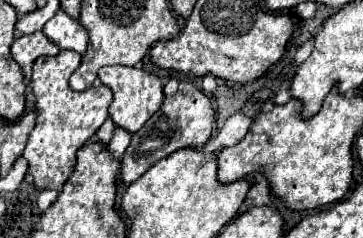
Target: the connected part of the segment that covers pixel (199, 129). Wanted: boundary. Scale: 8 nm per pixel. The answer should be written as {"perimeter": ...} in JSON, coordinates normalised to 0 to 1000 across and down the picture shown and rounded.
{"perimeter":[[[496,345],[490,387],[474,412],[452,420],[452,445],[441,454],[435,479],[424,479],[397,538],[386,538],[369,571],[358,613],[347,622],[342,655],[336,655],[336,697],[331,697],[331,748],[342,756],[342,773],[364,773],[369,756],[380,756],[424,681],[457,664],[463,647],[474,647],[490,622],[512,622],[512,613],[540,613],[556,622],[579,563],[584,563],[584,529],[590,529],[590,454],[584,454],[584,420],[534,353],[534,345]]]}

